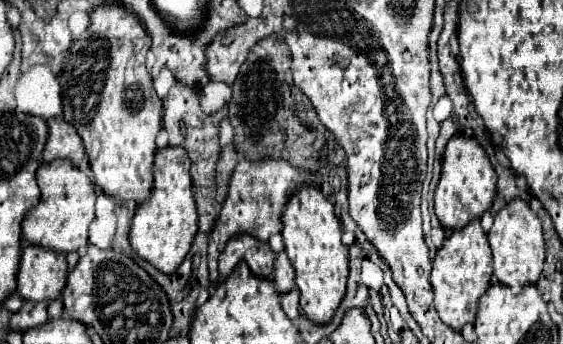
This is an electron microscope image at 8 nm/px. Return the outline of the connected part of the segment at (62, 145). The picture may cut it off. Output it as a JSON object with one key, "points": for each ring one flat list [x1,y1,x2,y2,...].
{"points":[[62,117,48,119,46,125,48,125,48,139,42,151,42,159,54,161,62,157,62,159,70,159,72,163,80,163,84,159,84,147,74,127,70,127,70,123,66,123]]}

